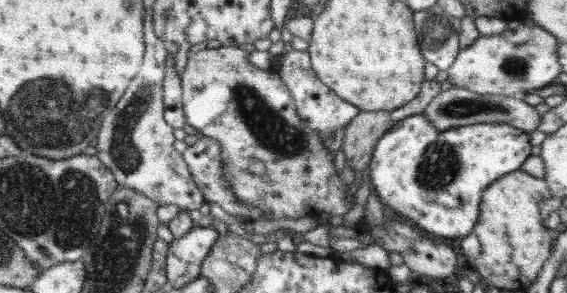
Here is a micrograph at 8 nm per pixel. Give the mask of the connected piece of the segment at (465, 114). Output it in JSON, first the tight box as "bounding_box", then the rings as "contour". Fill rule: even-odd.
{"bounding_box":[424,86,540,134],"contour":[[[454,86],[448,90],[441,90],[440,94],[437,94],[424,109],[424,116],[438,132],[446,132],[450,128],[460,128],[460,126],[472,126],[472,124],[500,122],[500,124],[510,124],[510,126],[529,134],[536,130],[540,123],[540,114],[536,111],[535,106],[526,104],[521,97],[478,94]]]}

